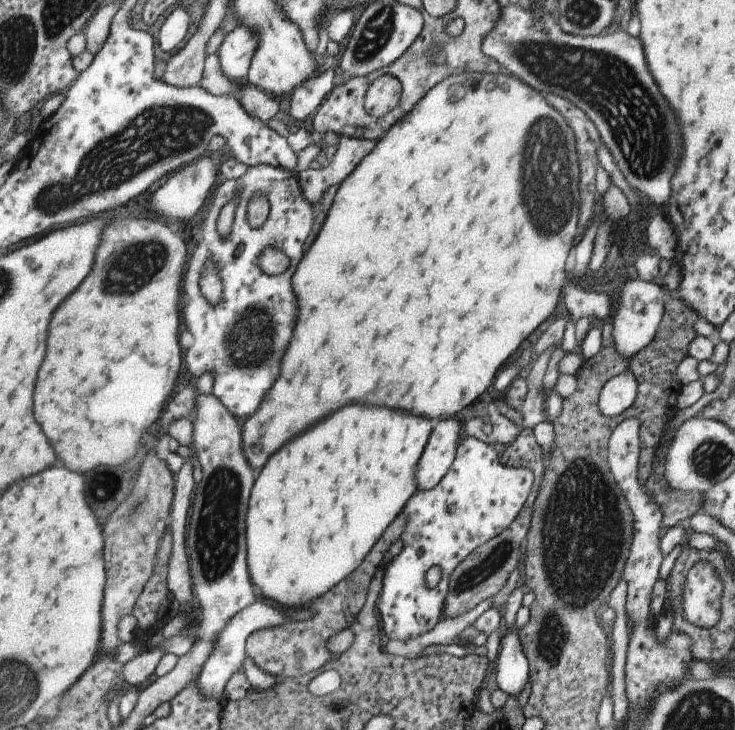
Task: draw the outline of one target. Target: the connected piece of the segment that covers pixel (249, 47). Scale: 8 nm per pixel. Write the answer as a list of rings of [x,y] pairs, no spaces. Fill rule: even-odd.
[[[239,25],[227,34],[218,50],[221,72],[234,82],[243,82],[257,48],[257,37],[249,27]]]

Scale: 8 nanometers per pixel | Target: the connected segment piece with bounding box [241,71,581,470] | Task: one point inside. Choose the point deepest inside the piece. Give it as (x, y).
(444, 250)

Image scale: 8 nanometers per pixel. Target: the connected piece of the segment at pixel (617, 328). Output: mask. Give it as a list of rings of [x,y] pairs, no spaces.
[[[630,280],[623,285],[614,314],[613,342],[618,353],[626,359],[642,351],[654,339],[662,323],[669,293],[654,282]]]

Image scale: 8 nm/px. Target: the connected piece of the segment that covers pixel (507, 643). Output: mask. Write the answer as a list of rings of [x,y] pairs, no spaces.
[[[515,626],[515,631],[510,633],[503,627],[502,632],[502,649],[499,651],[498,661],[495,664],[496,684],[508,697],[523,699],[529,688],[529,663],[523,654],[520,640],[517,636],[518,628]]]

